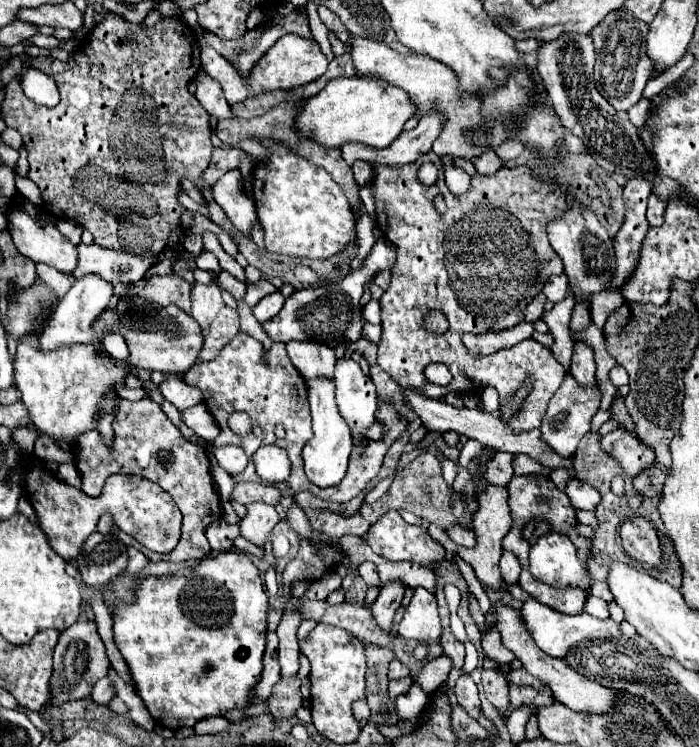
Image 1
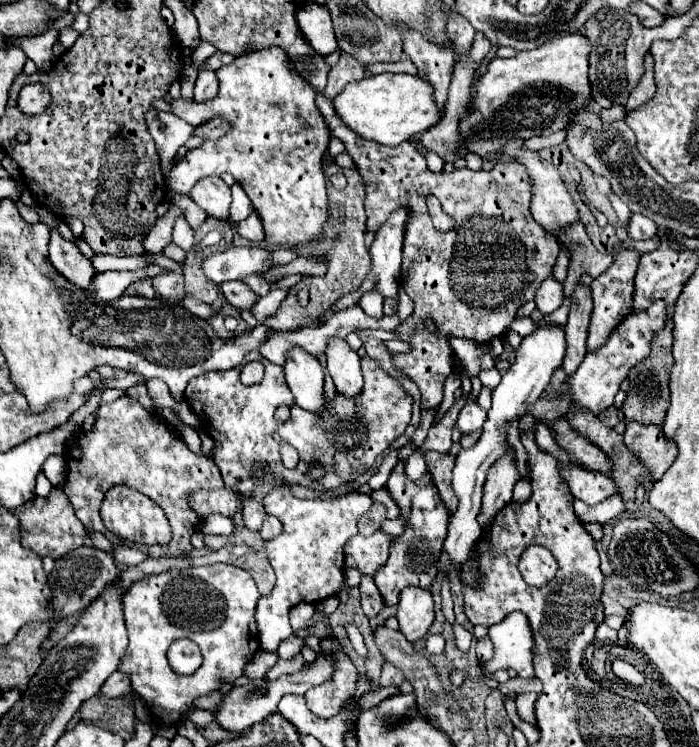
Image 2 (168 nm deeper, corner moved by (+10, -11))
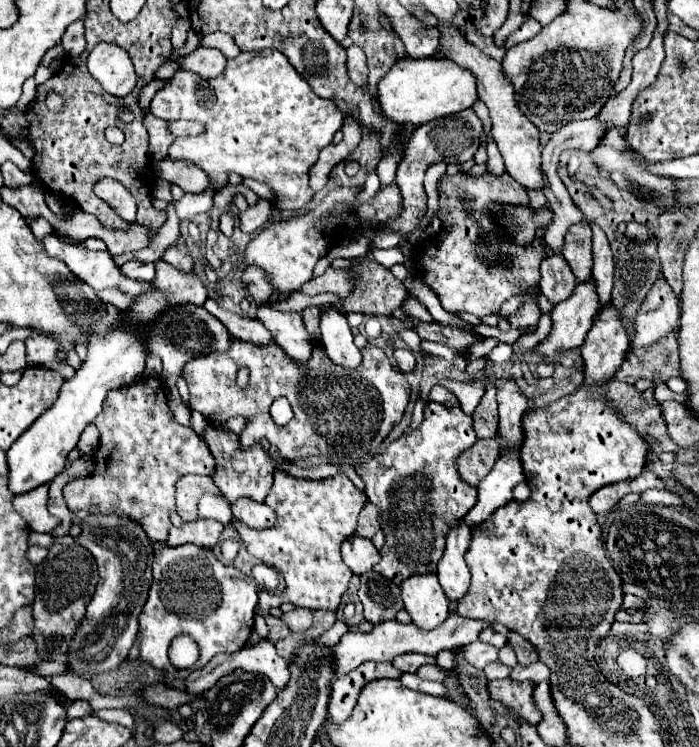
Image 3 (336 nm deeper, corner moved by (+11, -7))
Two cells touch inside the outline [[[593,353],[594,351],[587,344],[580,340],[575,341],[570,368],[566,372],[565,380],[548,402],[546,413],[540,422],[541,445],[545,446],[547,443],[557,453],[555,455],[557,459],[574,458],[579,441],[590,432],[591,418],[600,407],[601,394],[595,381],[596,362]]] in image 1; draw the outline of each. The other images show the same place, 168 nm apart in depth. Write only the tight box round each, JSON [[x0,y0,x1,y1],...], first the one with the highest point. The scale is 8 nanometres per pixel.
[[567,340,597,388],[540,371,600,460]]

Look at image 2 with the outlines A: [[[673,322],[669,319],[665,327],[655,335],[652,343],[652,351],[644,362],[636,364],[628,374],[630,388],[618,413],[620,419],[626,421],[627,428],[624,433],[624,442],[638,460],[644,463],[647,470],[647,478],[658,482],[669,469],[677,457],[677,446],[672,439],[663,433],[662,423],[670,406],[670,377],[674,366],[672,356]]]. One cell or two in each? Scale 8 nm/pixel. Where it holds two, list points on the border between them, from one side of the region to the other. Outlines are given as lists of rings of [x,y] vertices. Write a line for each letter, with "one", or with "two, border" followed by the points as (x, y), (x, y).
A: two, border (627, 423), (631, 419), (635, 419), (645, 423), (659, 423), (661, 425)

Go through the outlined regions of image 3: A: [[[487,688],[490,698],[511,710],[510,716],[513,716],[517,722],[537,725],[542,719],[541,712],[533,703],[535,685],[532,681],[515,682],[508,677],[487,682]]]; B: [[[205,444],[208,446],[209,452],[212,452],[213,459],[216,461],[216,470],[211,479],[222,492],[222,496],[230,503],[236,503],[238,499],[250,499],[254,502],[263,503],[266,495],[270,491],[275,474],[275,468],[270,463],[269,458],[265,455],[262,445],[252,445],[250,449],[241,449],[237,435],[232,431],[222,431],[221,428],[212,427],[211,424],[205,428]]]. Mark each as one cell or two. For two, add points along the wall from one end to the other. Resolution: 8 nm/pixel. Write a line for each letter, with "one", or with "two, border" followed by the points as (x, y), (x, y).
A: one
B: one

